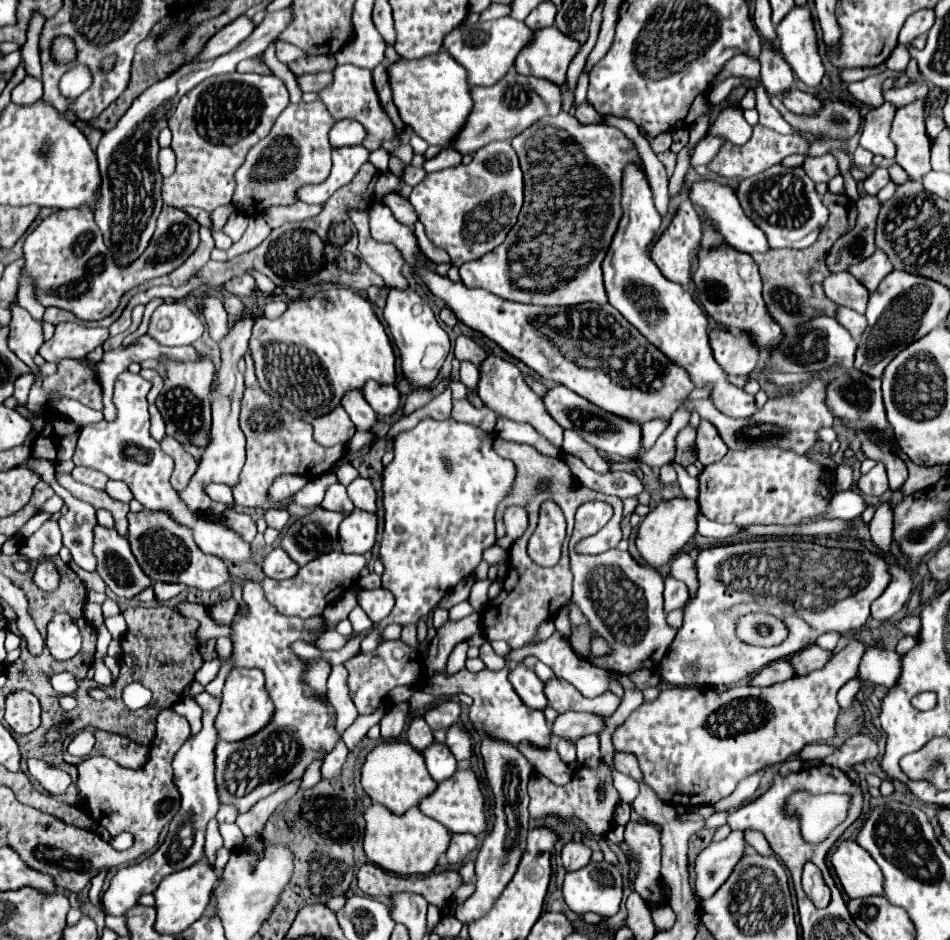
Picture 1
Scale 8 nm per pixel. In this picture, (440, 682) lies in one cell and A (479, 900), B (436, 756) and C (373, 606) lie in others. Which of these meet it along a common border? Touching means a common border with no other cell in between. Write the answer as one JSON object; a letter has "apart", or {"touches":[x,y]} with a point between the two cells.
{"A":{"touches":[500,739]},"B":"apart","C":"apart"}

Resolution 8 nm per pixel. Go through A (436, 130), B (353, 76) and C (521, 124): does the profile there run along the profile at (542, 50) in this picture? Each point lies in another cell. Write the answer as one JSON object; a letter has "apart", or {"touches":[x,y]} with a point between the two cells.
{"A":"apart","B":"apart","C":{"touches":[537,77]}}

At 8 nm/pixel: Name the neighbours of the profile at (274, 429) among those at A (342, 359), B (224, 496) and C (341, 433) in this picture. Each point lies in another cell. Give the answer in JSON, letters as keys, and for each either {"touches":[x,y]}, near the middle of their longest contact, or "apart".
{"A":{"touches":[281,404]},"B":{"touches":[232,498]},"C":{"touches":[319,443]}}

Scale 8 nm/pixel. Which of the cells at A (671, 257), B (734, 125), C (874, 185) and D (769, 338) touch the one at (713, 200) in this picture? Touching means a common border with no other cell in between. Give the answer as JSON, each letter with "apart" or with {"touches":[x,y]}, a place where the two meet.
{"A":{"touches":[697,211]},"B":"apart","C":"apart","D":{"touches":[737,249]}}

